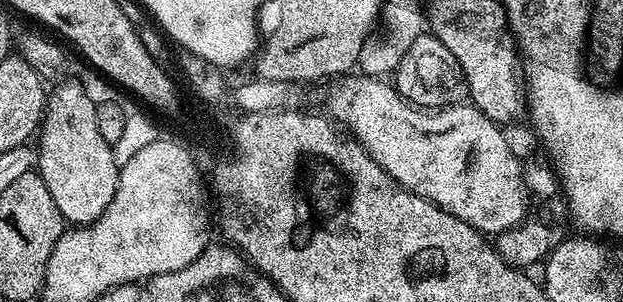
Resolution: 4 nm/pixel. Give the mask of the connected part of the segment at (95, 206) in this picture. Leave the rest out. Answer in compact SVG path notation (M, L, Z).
M78 81L64 82L56 91L49 93L44 108L44 121L38 131L39 165L38 173L46 180L58 212L68 224L89 224L96 222L106 212L107 206L114 200L116 186L119 184L118 161L106 134L100 131L97 105L84 94L85 87Z

